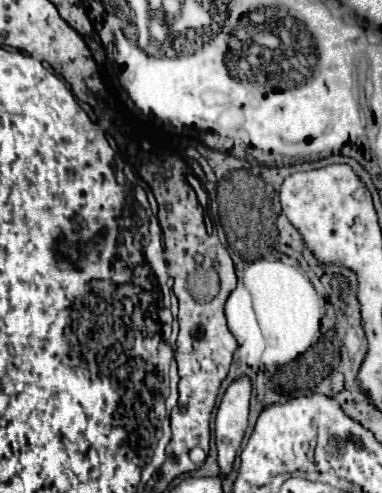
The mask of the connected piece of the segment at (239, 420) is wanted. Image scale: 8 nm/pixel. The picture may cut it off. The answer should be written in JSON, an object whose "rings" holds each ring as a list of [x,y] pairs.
{"rings":[[[240,376],[226,388],[224,398],[218,406],[216,446],[218,446],[218,460],[224,474],[232,470],[234,456],[246,432],[250,396],[252,396],[252,380],[248,376]]]}

